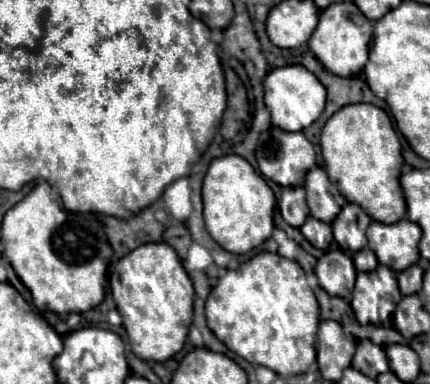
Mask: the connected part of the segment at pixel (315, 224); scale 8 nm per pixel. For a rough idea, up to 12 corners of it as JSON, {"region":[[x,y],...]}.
{"region":[[307,218],[303,236],[319,250],[329,250],[333,232],[327,222]]}

